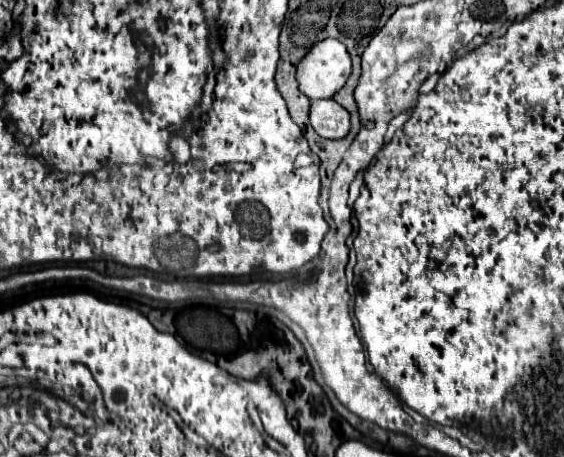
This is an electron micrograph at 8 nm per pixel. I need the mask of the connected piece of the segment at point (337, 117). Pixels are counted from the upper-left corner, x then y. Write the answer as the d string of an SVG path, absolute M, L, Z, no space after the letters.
M333 99L313 101L309 121L313 129L325 139L343 139L351 129L349 111Z

